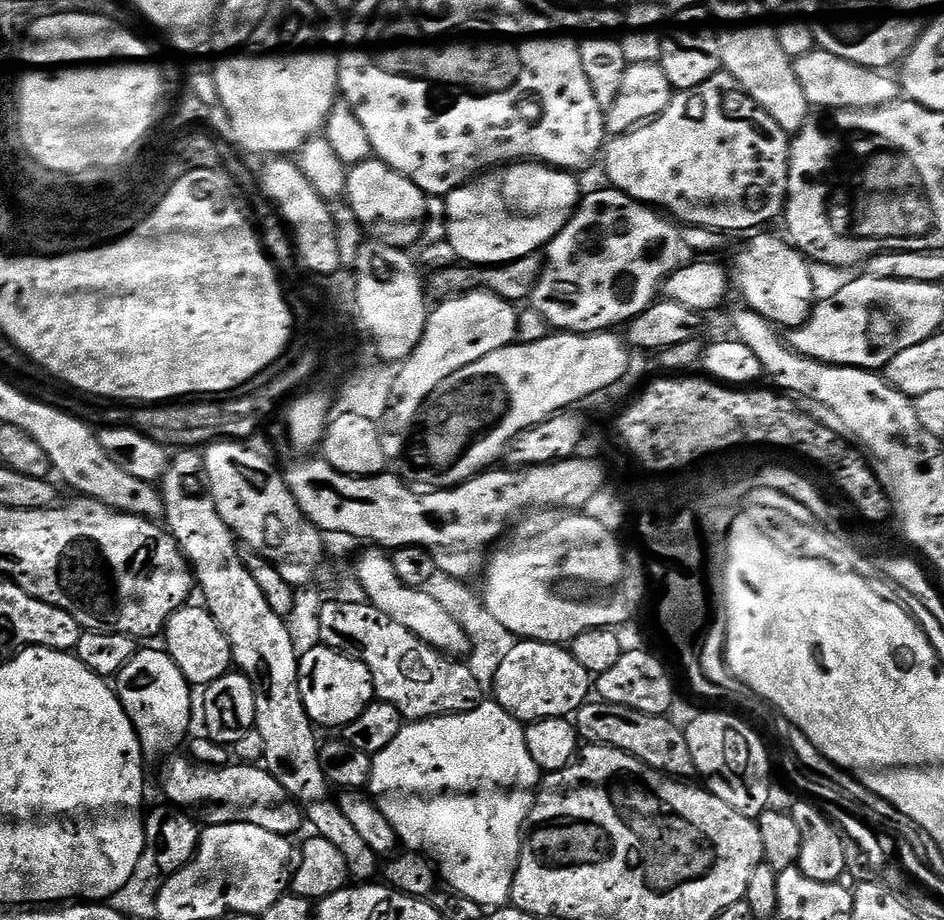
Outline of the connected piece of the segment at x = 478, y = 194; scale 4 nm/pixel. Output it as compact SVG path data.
M517 162L483 173L480 180L455 188L444 198L446 204L446 240L461 259L461 263L489 268L511 264L531 254L539 253L560 233L582 199L582 191L573 173L549 168L539 162Z

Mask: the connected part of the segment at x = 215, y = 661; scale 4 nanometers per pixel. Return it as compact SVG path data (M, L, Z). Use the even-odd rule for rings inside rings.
M207 607L179 608L164 625L162 640L165 640L168 657L182 670L182 674L193 686L207 686L218 678L227 676L232 663L232 647L218 622L208 612Z

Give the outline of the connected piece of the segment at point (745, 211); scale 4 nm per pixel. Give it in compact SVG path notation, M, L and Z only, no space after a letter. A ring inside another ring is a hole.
M719 71L712 76L702 86L693 88L690 92L680 92L673 95L670 106L657 116L655 120L641 125L633 132L628 132L625 136L614 136L607 141L602 152L602 164L604 160L604 172L608 175L607 183L615 188L617 192L624 192L640 204L649 205L657 210L663 210L673 221L684 226L693 228L711 228L713 233L720 232L748 232L760 230L763 224L768 224L772 219L779 217L783 213L784 206L788 202L788 153L790 151L790 136L766 114L750 97L742 90L742 86L729 72Z

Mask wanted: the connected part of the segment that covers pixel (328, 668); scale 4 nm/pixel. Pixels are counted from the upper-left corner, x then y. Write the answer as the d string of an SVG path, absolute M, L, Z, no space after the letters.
M315 646L300 656L300 693L306 714L313 725L343 730L364 713L374 702L376 691L370 670L355 656L335 652L333 648Z

